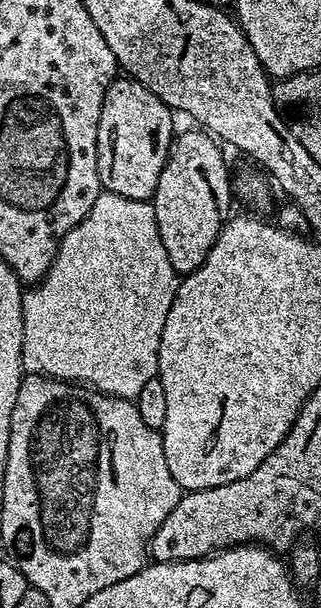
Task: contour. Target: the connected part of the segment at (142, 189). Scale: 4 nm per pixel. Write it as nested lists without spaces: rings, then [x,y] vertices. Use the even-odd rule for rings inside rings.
[[[119,76],[112,81],[97,124],[99,184],[106,193],[142,202],[154,199],[157,180],[161,180],[171,147],[171,117],[171,107],[134,78]]]

